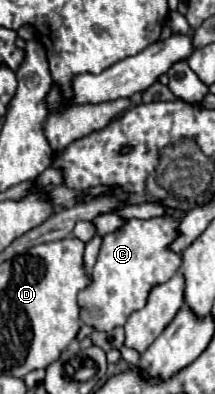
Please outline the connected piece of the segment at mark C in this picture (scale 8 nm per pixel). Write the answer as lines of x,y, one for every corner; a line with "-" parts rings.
167,216
149,220
127,220
115,234
103,236
103,244
93,270
89,272
89,286
77,296
81,306
79,318
93,330
109,332
123,326
127,318
147,304
153,286
167,282
179,270
179,254
167,250
171,238
177,234
179,222

